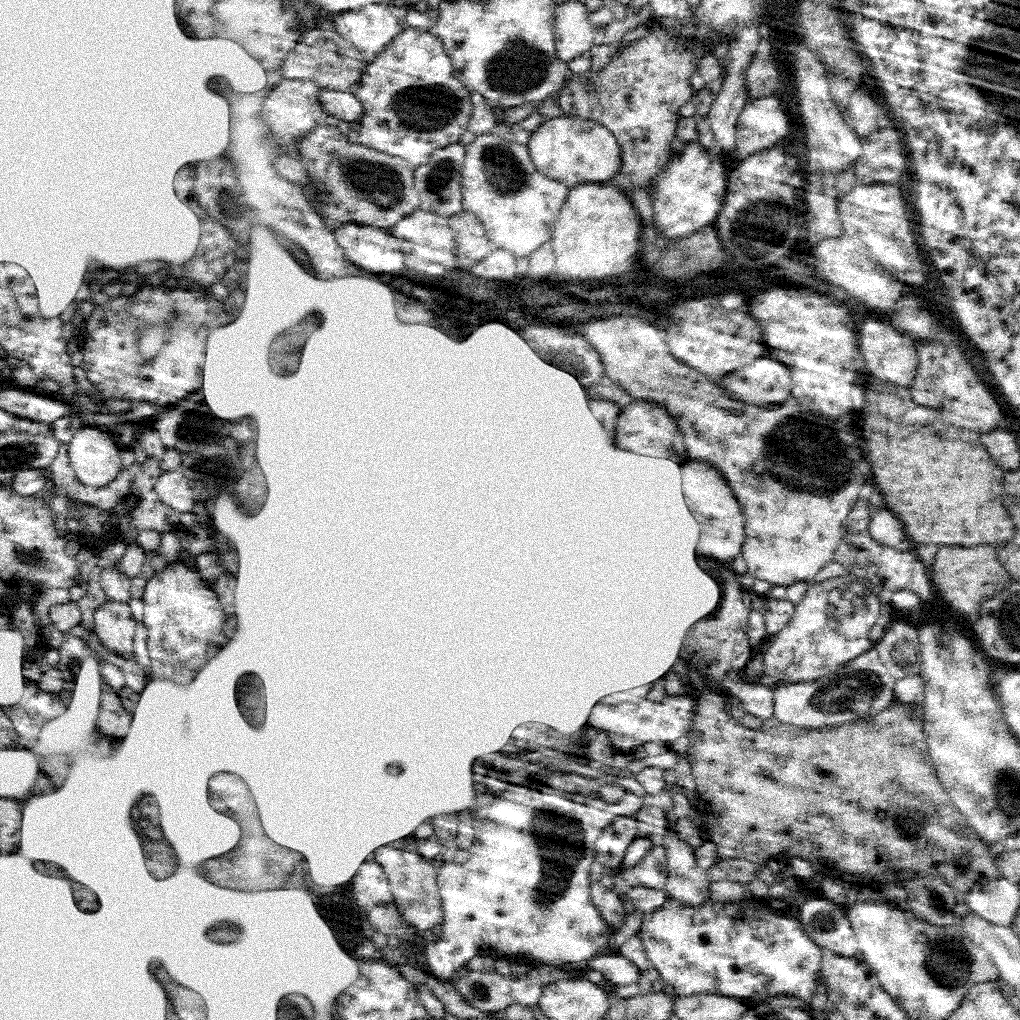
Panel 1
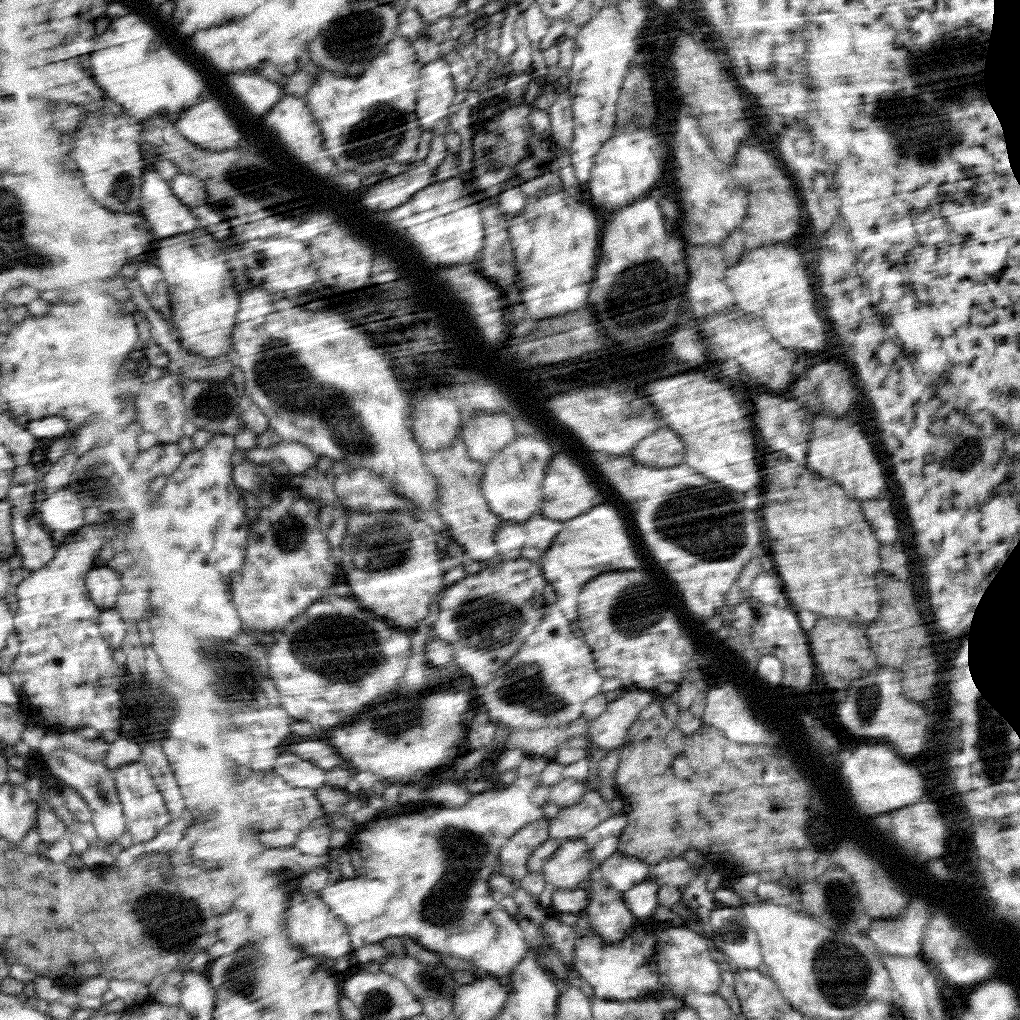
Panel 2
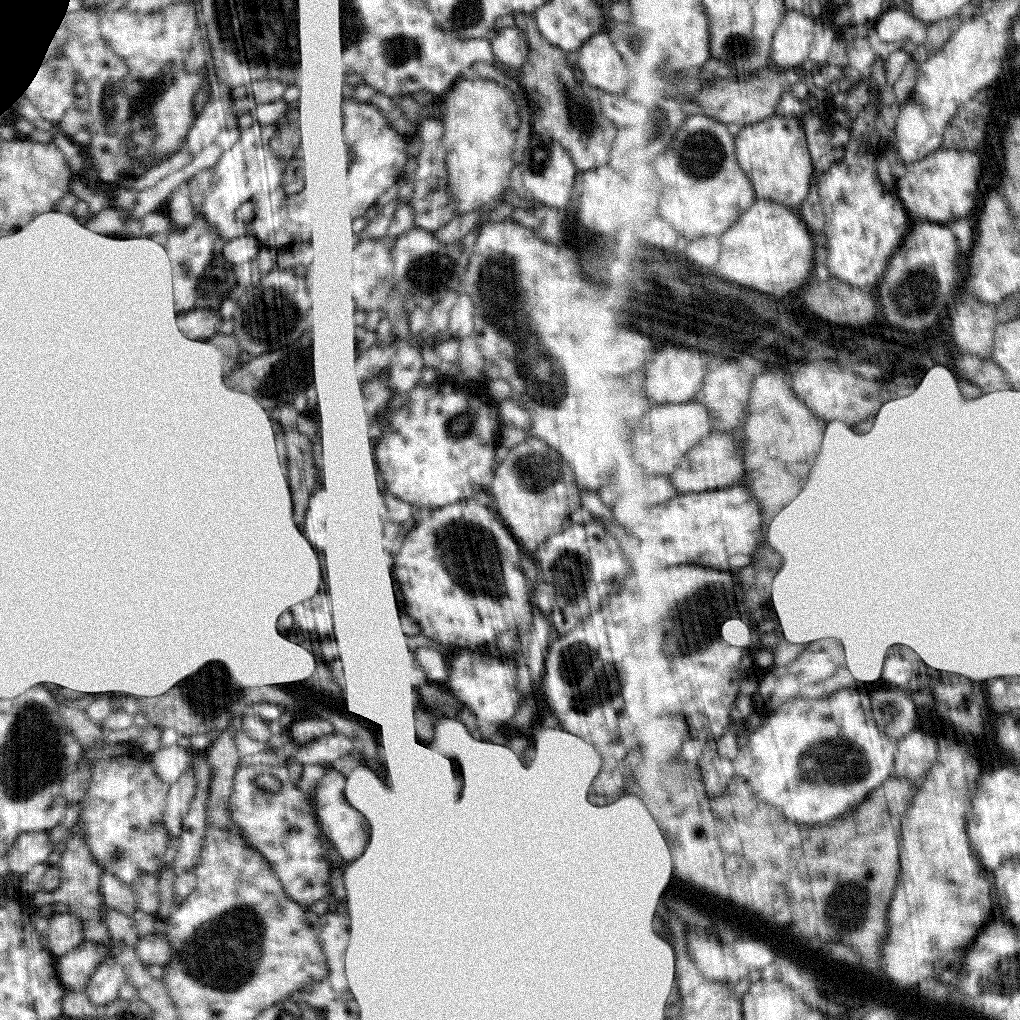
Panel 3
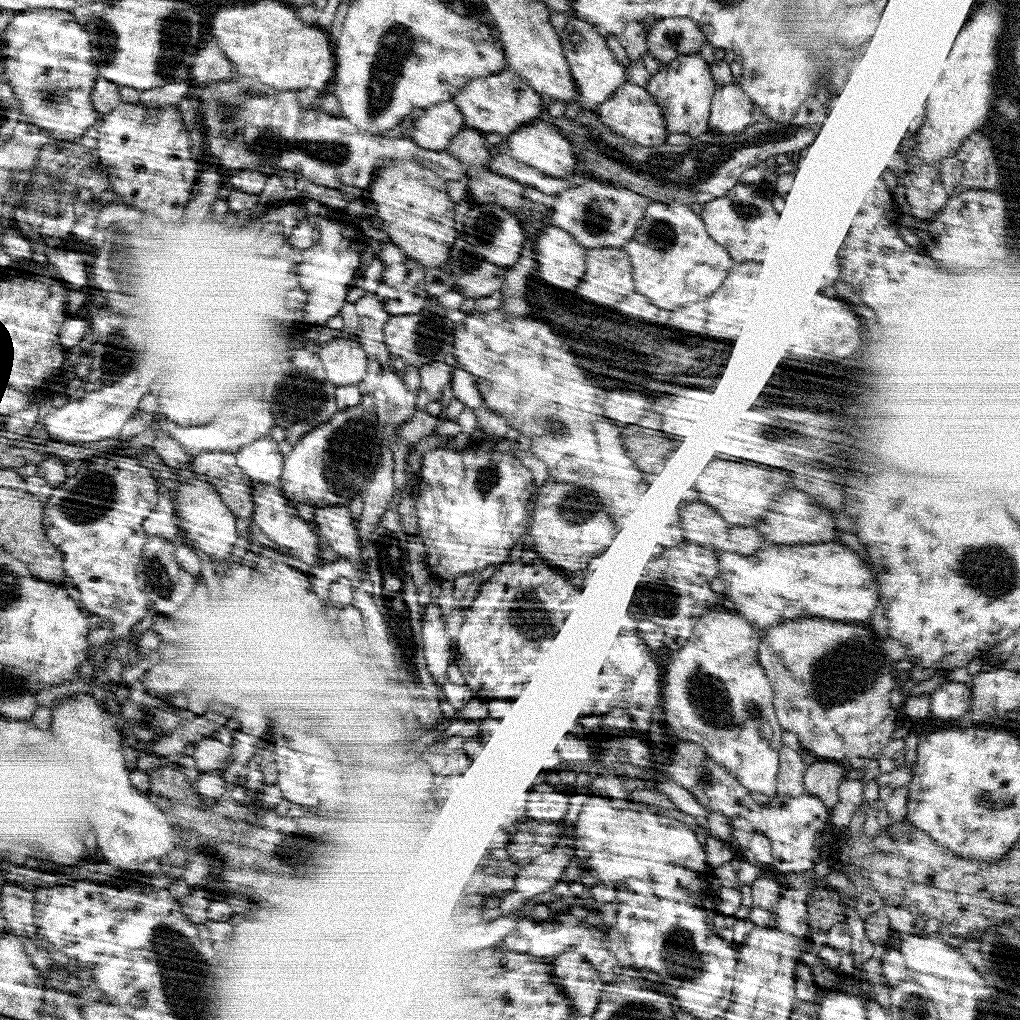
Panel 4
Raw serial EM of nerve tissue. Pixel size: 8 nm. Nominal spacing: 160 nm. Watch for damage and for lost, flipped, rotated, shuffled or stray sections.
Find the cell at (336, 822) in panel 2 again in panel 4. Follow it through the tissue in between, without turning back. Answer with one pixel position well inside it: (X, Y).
(545, 802)

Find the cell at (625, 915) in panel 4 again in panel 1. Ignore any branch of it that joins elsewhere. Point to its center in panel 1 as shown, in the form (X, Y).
(524, 894)

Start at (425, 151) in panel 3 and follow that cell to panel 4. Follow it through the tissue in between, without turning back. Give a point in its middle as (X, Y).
(403, 291)

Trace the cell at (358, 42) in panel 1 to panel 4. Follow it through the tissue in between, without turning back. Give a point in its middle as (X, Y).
(598, 72)

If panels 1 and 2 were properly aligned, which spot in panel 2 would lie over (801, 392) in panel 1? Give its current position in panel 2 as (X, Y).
(694, 463)

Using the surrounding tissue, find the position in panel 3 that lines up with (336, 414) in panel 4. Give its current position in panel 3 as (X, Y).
(298, 331)

